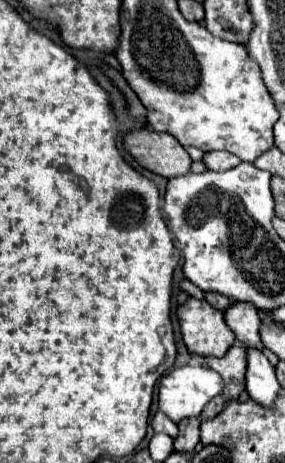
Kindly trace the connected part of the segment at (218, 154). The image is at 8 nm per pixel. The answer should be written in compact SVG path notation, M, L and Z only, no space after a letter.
M209 151L209 153L205 153L203 163L211 171L227 171L231 167L237 167L241 163L241 159L227 151Z

